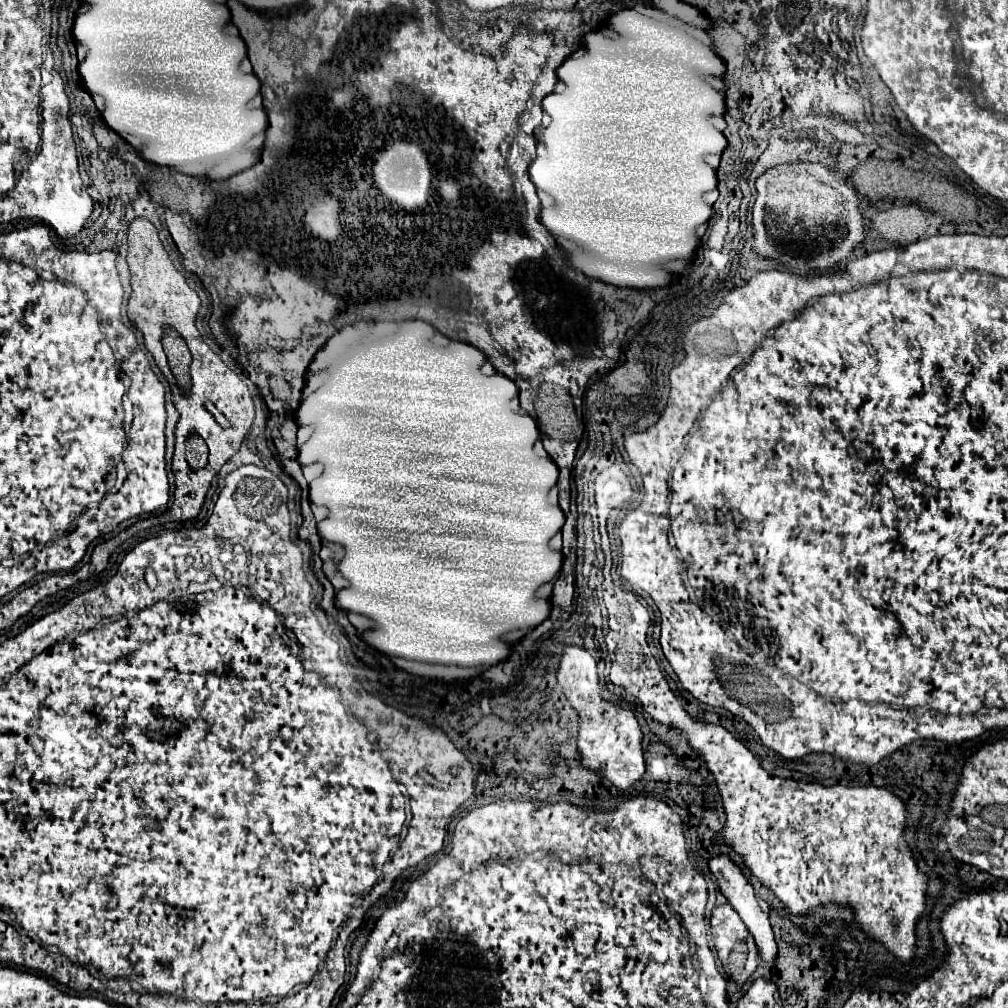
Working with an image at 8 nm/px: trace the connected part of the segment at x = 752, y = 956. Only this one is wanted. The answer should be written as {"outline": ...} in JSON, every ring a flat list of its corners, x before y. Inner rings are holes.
{"outline":[[730,904,716,906,712,910,710,926,724,972,738,986,744,986,758,966,754,938,750,936,734,908,730,908]]}

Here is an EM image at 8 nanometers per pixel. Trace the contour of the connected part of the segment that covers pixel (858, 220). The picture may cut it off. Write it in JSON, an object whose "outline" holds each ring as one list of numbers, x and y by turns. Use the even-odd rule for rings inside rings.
{"outline":[[782,164,770,168,756,180,756,202,752,206,752,226,754,226,754,250,764,258,774,258,784,262,796,274,808,274,810,270,826,270,842,260,852,252,854,246,862,244,866,238,862,226,862,210,858,206,858,194,846,180,822,166,822,164]]}

